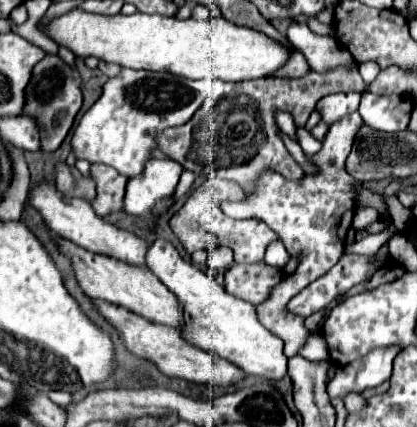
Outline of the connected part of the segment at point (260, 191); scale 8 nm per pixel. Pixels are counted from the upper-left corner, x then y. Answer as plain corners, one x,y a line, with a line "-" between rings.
353,113
349,117
343,117
341,121
335,121
329,125
329,133
323,139
323,149
317,153
317,157
311,157
311,161
319,167
317,177
305,175
301,181
285,181
277,173
263,173
257,179
255,191
241,203
225,203
223,211
229,217
245,219
245,217
257,217
265,221
275,233
279,233
285,249
289,255
299,255
301,263
295,269
293,277
285,281
285,285
277,285
277,293
269,297
265,305
257,305
259,321
277,337
285,341
285,355
293,357
311,335
317,331
309,331
305,327
305,319
301,315
295,315
287,309
287,303
293,295
297,295
301,289
305,289
311,281
325,275
341,257
347,229
351,227
351,219
355,213
355,201
353,201
353,185
359,185
349,177
345,171
345,159
351,151
351,145
357,137
357,131
363,127
363,119
359,113

